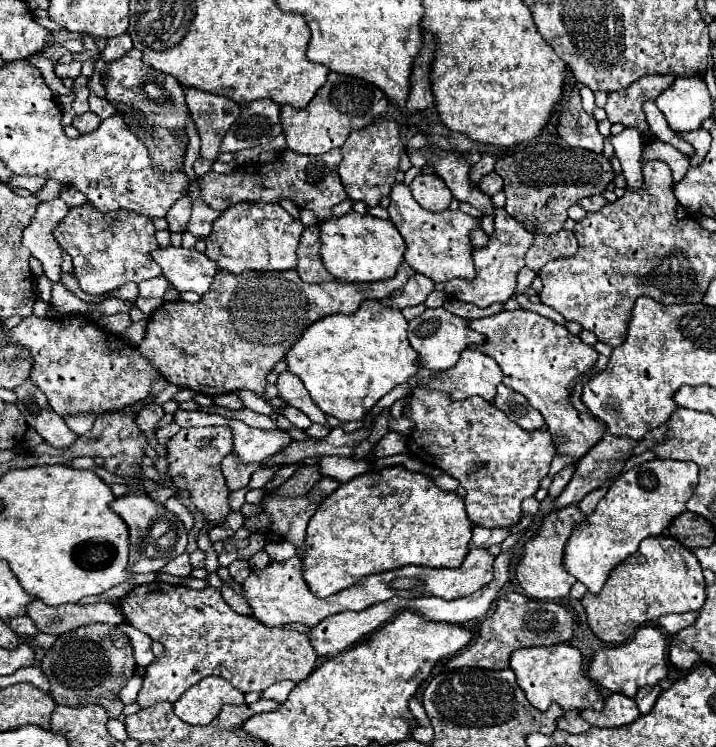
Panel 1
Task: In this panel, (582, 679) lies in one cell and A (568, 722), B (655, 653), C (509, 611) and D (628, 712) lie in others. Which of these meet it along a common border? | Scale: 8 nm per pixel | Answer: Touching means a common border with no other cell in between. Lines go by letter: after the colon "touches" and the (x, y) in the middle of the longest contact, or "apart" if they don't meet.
A: touches (572, 709)
B: touches (590, 677)
C: touches (533, 646)
D: touches (594, 709)

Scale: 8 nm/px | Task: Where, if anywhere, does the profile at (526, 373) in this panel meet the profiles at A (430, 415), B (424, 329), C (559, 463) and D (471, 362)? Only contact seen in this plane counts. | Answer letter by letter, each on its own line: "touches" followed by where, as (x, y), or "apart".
A: touches (553, 439)
B: touches (476, 331)
C: touches (568, 455)
D: touches (496, 362)

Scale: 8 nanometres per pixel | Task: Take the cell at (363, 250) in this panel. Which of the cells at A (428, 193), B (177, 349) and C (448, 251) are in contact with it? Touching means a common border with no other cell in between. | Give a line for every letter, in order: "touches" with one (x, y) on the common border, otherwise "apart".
A: apart
B: touches (372, 281)
C: touches (400, 235)

